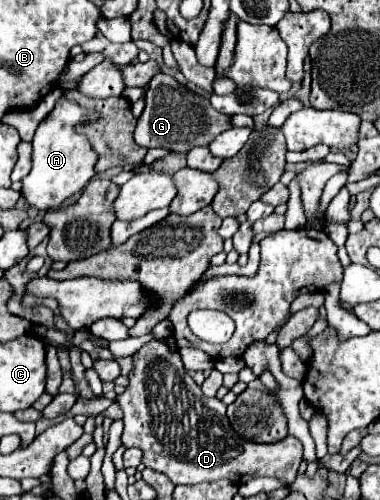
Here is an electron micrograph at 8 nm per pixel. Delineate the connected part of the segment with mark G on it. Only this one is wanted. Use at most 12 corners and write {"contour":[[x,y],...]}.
{"contour":[[168,74],[146,92],[134,140],[188,152],[230,128]]}

